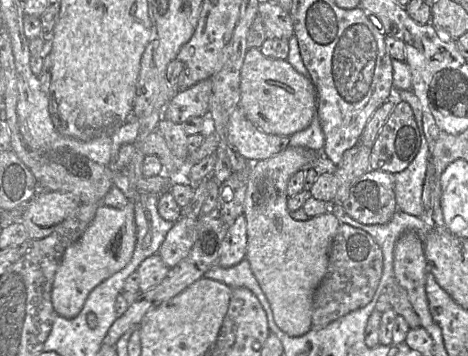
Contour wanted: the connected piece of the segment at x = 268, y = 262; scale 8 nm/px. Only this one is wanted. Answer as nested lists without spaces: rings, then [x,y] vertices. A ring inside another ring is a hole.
[[[289,146],[268,159],[250,163],[244,202],[244,216],[247,222],[246,258],[270,304],[276,325],[290,337],[303,336],[312,328],[313,295],[326,274],[332,243],[340,225],[339,220],[330,210],[305,221],[294,220],[288,210],[289,179],[300,170],[313,169],[313,161],[317,156],[317,151]]]

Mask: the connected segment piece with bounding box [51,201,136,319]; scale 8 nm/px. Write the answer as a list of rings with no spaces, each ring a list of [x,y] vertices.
[[[129,201],[122,209],[100,205],[82,236],[64,252],[55,273],[51,292],[55,312],[66,319],[75,318],[81,312],[89,293],[130,262],[135,246],[134,202]]]

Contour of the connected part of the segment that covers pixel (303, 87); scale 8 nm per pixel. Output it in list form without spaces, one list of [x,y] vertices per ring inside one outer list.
[[[249,48],[240,73],[240,107],[246,118],[266,134],[290,137],[311,124],[317,115],[317,91],[310,77],[295,70],[287,61],[269,58],[259,48]]]

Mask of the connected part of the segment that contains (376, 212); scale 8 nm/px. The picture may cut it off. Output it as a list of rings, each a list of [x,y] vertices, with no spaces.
[[[369,170],[351,183],[348,197],[341,206],[348,216],[362,224],[382,225],[388,223],[397,211],[394,174]]]

